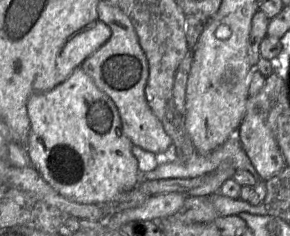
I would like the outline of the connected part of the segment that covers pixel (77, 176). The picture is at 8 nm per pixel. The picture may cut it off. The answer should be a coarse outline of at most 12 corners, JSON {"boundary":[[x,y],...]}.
{"boundary":[[81,65],[31,94],[30,164],[102,205],[137,186],[118,109]]}

